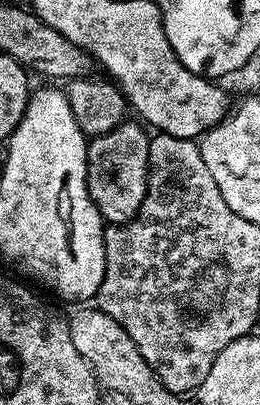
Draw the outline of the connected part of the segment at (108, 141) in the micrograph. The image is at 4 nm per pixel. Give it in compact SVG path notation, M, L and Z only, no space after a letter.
M122 132L100 133L90 141L90 190L110 223L133 221L142 209L142 204L146 202L146 192L150 186L149 140L142 138L141 141L130 133Z

